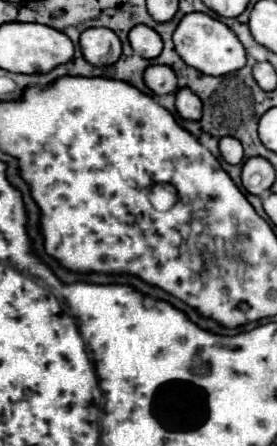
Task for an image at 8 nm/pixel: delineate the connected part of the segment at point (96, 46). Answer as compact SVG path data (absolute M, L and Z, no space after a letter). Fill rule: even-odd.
M87 28L81 34L81 50L87 62L93 66L107 66L115 64L121 56L121 40L109 28Z

